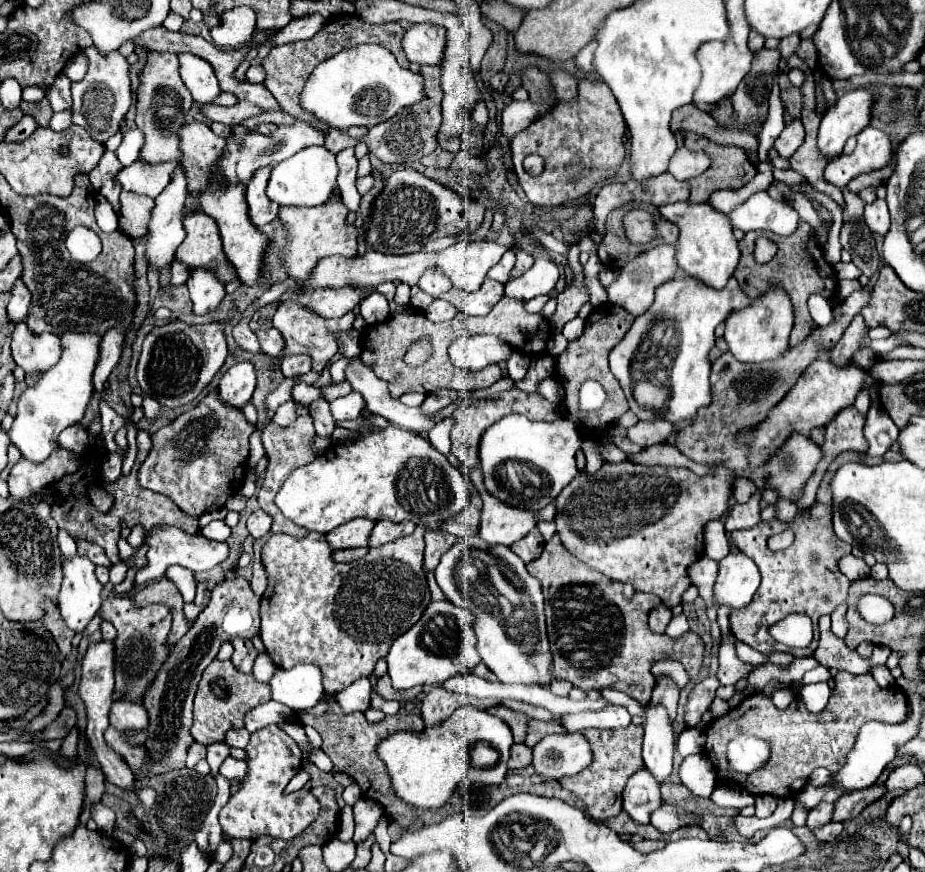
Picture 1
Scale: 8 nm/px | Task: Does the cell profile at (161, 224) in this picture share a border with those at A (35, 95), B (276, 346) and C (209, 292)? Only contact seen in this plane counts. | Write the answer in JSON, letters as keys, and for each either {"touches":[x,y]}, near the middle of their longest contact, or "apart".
{"A":"apart","B":"apart","C":"apart"}

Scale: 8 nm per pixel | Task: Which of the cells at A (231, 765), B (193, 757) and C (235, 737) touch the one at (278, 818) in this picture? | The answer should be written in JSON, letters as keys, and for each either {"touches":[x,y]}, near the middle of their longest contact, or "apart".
{"A":{"touches":[246,768]},"B":"apart","C":{"touches":[248,741]}}

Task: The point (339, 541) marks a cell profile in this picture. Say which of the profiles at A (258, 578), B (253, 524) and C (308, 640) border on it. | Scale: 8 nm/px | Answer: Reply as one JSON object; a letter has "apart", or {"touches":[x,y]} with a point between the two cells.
{"A":"apart","B":"apart","C":{"touches":[328,543]}}

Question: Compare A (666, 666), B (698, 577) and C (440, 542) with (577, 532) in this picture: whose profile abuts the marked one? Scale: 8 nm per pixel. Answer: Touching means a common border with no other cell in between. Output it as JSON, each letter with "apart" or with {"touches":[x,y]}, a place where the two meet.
{"A":"apart","B":{"touches":[689,566]},"C":"apart"}

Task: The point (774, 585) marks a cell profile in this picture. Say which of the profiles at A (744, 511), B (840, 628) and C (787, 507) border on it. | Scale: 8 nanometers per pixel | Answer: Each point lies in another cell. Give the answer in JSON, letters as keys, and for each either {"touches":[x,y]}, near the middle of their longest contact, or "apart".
{"A":{"touches":[747,528]},"B":{"touches":[836,607]},"C":{"touches":[785,521]}}

